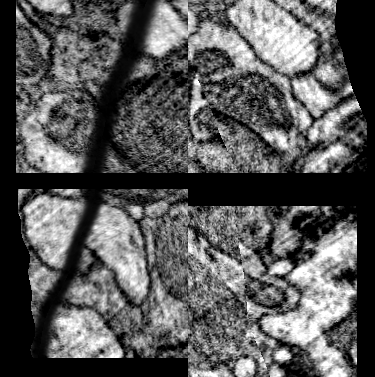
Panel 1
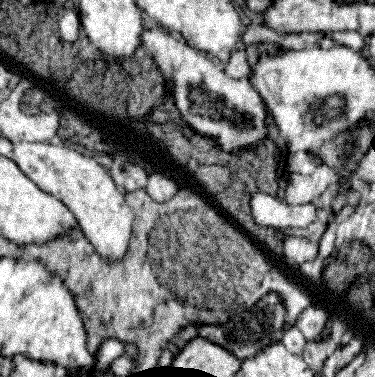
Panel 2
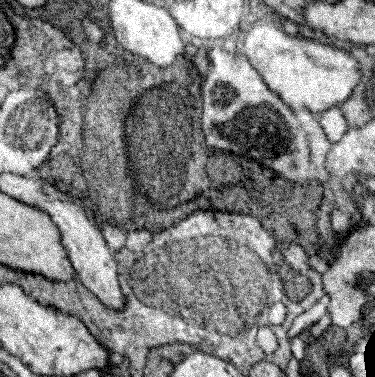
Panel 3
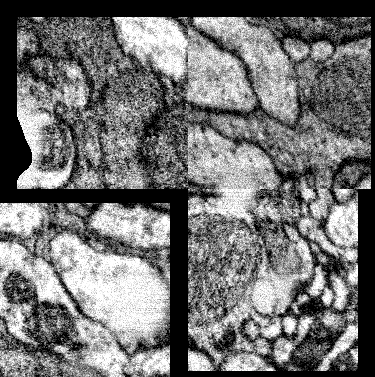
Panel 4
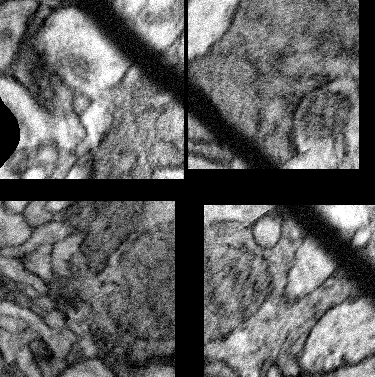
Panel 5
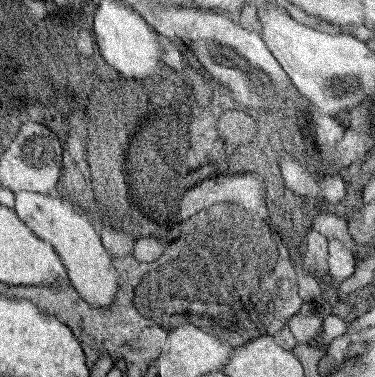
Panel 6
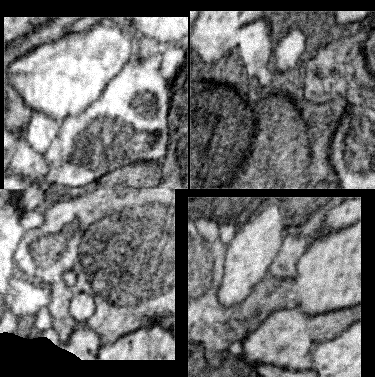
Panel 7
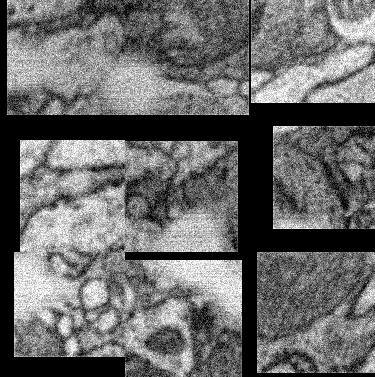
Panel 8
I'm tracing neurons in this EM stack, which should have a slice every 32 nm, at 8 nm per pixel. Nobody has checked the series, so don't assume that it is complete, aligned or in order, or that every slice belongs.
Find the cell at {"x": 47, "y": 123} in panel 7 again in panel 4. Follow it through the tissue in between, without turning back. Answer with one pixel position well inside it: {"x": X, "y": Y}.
{"x": 128, "y": 340}

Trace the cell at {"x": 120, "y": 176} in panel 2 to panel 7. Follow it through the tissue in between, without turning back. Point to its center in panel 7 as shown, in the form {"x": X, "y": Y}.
{"x": 227, "y": 230}

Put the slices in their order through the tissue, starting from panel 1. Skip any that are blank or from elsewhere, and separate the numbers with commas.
1, 7, 3, 8, 4, 5, 6, 2

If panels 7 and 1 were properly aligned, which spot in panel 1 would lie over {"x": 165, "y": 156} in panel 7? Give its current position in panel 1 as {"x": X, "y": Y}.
{"x": 191, "y": 138}

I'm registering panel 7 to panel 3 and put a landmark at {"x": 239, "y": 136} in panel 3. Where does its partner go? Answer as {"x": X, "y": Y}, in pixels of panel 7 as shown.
{"x": 127, "y": 145}

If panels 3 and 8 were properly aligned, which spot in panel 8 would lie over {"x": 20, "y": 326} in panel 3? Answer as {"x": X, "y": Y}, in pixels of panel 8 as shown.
{"x": 116, "y": 214}

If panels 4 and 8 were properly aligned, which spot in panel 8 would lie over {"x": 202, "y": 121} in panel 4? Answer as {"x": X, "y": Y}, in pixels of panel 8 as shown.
{"x": 121, "y": 176}

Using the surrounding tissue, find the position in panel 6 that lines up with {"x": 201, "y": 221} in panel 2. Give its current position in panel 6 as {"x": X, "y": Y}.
{"x": 206, "y": 222}

